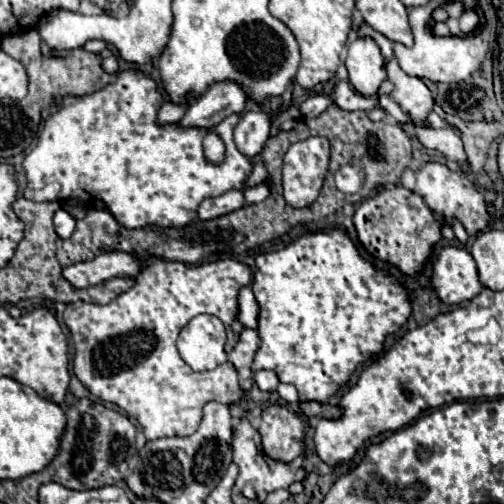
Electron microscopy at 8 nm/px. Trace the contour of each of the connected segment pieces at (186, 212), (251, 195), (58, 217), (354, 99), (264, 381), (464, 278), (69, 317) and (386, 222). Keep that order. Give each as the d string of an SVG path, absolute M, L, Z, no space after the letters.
M134 70L120 72L116 82L104 86L102 90L90 96L64 98L60 110L46 120L38 144L24 158L24 170L28 178L24 198L36 202L78 198L88 206L94 206L94 202L102 200L102 204L114 214L114 218L124 228L132 230L150 224L158 228L184 228L198 218L196 210L202 200L220 196L228 190L244 190L244 184L250 176L248 170L252 170L252 160L236 148L232 138L232 130L236 128L240 116L232 114L214 128L214 132L222 138L226 146L226 158L220 164L212 164L202 148L202 140L208 134L206 128L180 128L178 124L156 124L156 114L162 102L164 100L162 94L156 90L156 82Z
M260 184L260 186L248 188L248 190L244 192L244 198L246 198L246 204L258 204L258 202L262 202L268 194L270 194L268 186L266 186L266 184Z
M60 208L60 210L56 210L56 214L54 214L54 228L56 228L56 234L58 234L62 240L66 240L66 238L70 238L72 232L76 230L76 220L74 220L74 216L72 216L70 212L66 212L64 208Z
M344 64L338 66L336 78L338 78L338 86L332 88L332 98L334 98L336 106L340 106L342 110L366 110L366 112L376 106L378 96L364 98L356 90L350 88L350 84L348 84L348 72L346 72Z
M260 370L260 372L256 372L254 380L256 380L258 388L266 390L266 392L274 392L280 386L280 380L278 380L278 376L272 370Z
M460 246L444 248L434 262L432 288L444 304L462 304L478 296L484 286L472 254Z
M104 252L92 260L78 262L72 266L66 266L62 270L62 276L80 290L86 290L88 284L100 284L110 278L132 278L134 286L126 292L122 292L118 298L114 298L106 306L88 304L88 302L74 302L68 304L64 310L64 322L70 328L76 356L74 356L74 374L78 380L100 400L112 402L128 412L128 416L136 418L136 422L144 428L146 440L156 440L164 436L192 436L202 420L202 408L206 402L220 402L226 406L238 404L244 396L242 388L238 386L238 374L232 366L218 366L210 372L194 372L178 354L176 338L180 330L198 314L212 314L220 318L228 332L226 352L230 352L236 346L236 336L230 328L230 314L232 322L238 314L236 296L242 286L248 286L252 280L252 270L246 264L240 264L236 260L216 260L200 266L188 266L182 262L170 262L160 256L148 256L140 258L134 252Z
M404 186L382 188L356 206L354 226L358 240L368 254L398 268L406 276L418 276L432 256L434 246L442 240L440 224L424 200Z

